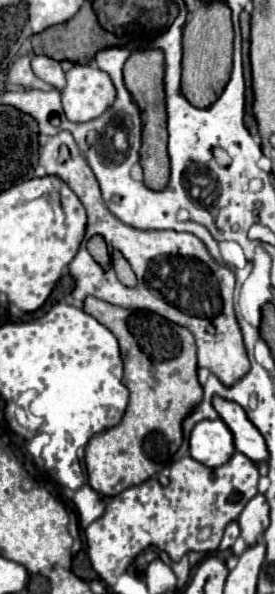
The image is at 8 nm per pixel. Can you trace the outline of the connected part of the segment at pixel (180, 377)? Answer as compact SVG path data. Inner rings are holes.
M87 296L85 300L85 312L97 318L103 326L107 326L119 340L123 362L125 362L125 376L123 384L129 388L129 406L125 410L123 420L103 432L95 434L87 448L85 448L85 466L87 466L87 476L89 476L89 486L111 498L117 496L119 492L127 490L129 486L137 486L149 478L153 478L159 470L163 470L179 450L183 442L183 420L195 410L195 406L203 398L203 388L197 380L197 348L195 348L195 338L193 334L179 326L173 324L153 312L147 310L127 310L121 306L113 306L109 302L103 302L95 296Z

